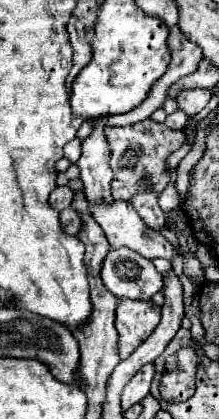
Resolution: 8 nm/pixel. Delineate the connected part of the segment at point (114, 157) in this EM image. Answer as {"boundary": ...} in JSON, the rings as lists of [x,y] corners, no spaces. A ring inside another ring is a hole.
{"boundary":[[[144,119],[126,127],[106,127],[106,139],[110,145],[110,167],[114,173],[112,197],[130,201],[142,179],[150,179],[156,193],[164,191],[166,183],[170,181],[170,175],[166,171],[166,157],[180,149],[184,143],[184,131],[172,131],[164,123]]]}

